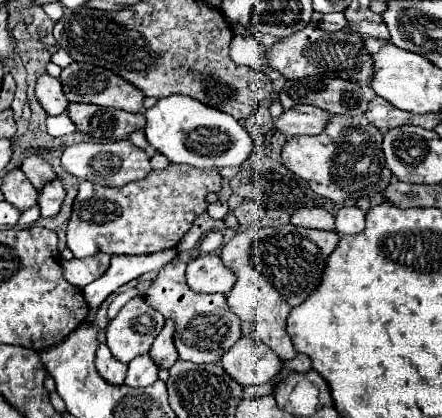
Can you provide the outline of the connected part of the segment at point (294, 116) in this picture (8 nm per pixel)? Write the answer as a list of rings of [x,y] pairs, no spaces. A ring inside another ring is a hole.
[[[297,105],[291,109],[285,109],[277,119],[273,119],[273,125],[287,137],[295,135],[319,135],[325,129],[325,123],[329,121],[329,113],[321,111],[313,105]]]

